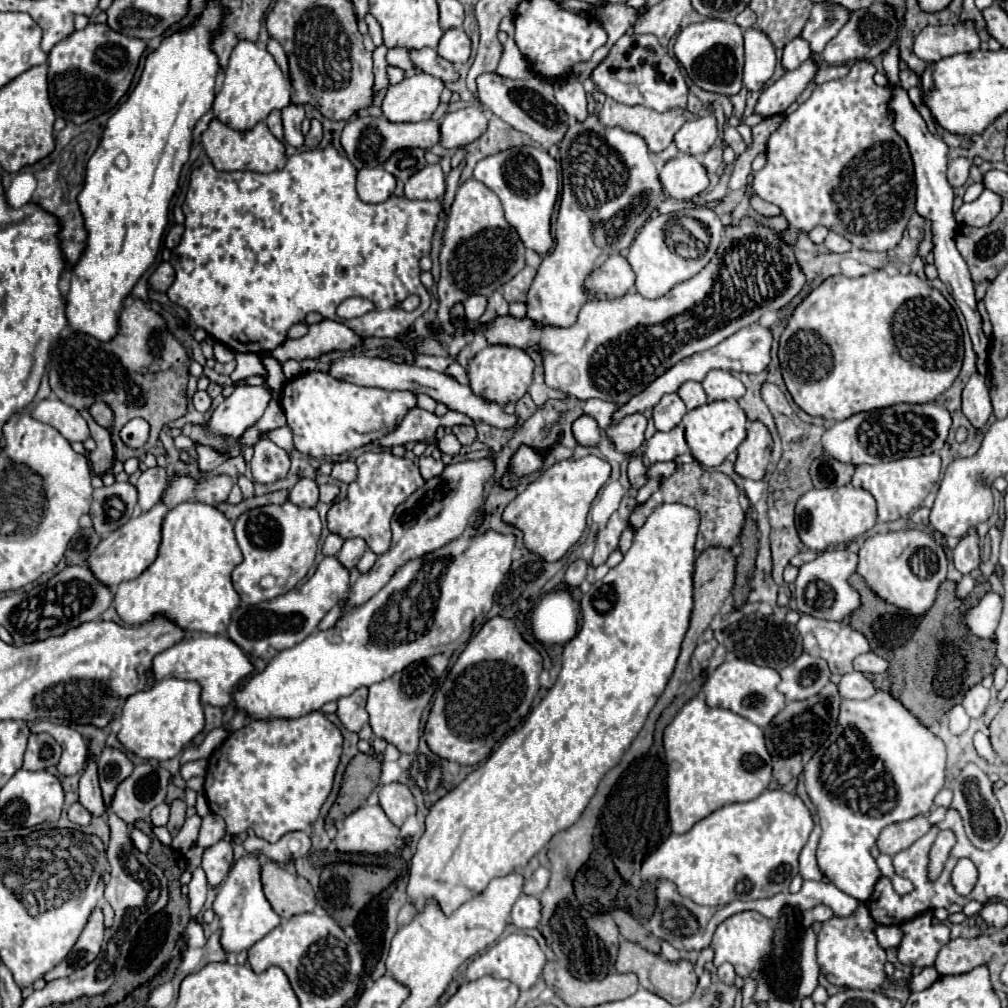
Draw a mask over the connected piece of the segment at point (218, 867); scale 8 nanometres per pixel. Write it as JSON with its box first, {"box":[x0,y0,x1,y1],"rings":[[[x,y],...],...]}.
{"box":[202,840,234,886],"rings":[[[220,840],[218,844],[212,844],[204,850],[202,858],[202,868],[208,876],[210,886],[218,886],[224,878],[226,872],[230,870],[234,858],[232,858],[232,844],[226,840]]]}

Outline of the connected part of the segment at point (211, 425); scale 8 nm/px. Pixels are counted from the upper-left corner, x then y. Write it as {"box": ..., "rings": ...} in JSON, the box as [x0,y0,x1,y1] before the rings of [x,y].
{"box":[182,384,282,456],"rings":[[[242,384],[242,386],[236,386],[234,392],[214,410],[210,422],[208,422],[208,428],[204,430],[204,424],[202,426],[194,426],[194,424],[186,424],[182,428],[182,434],[186,434],[188,438],[192,438],[192,442],[198,442],[198,444],[204,444],[204,446],[212,446],[220,452],[228,452],[230,456],[238,456],[242,452],[242,448],[238,448],[238,436],[242,436],[242,432],[254,424],[254,420],[258,420],[268,402],[272,398],[278,398],[282,392],[280,390],[270,390],[268,386],[260,384],[260,386],[250,386],[250,384]]]}

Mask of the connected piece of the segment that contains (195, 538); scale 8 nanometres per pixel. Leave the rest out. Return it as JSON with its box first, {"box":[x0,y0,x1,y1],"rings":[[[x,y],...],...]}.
{"box":[114,502,242,634],"rings":[[[182,502],[176,508],[172,508],[164,518],[158,558],[138,578],[122,582],[118,586],[114,596],[114,608],[128,626],[140,626],[152,620],[156,614],[160,614],[186,632],[222,634],[226,630],[226,624],[230,622],[234,608],[238,608],[240,604],[240,598],[230,582],[230,574],[240,562],[242,562],[242,552],[236,544],[232,522],[214,506],[202,502]]]}

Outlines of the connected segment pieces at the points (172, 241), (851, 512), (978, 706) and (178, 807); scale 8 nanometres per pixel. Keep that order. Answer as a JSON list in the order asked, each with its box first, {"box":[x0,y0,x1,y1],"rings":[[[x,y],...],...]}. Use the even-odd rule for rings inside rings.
[{"box":[164,224,184,250],"rings":[[[182,224],[172,226],[172,228],[170,228],[170,232],[166,234],[164,244],[166,244],[170,250],[172,250],[172,248],[176,248],[176,246],[178,246],[178,242],[182,240],[182,234],[184,234],[184,226],[182,226]]]},{"box":[796,484,876,552],"rings":[[[852,484],[846,486],[838,486],[838,488],[812,488],[808,490],[798,502],[796,502],[796,530],[800,540],[814,552],[822,552],[826,548],[844,544],[848,540],[854,540],[862,534],[866,534],[876,522],[876,500],[870,492],[866,492],[864,488],[854,488]]]},{"box":[962,684,990,718],"rings":[[[976,684],[974,688],[970,688],[970,692],[966,692],[962,706],[970,718],[980,718],[986,710],[988,702],[990,702],[990,692],[982,684]]]},{"box":[166,800,186,836],"rings":[[[174,800],[174,802],[172,802],[172,808],[170,808],[170,822],[168,822],[168,826],[166,826],[168,832],[170,832],[172,836],[176,836],[178,830],[182,828],[184,820],[186,820],[186,804],[184,804],[184,800]]]}]

